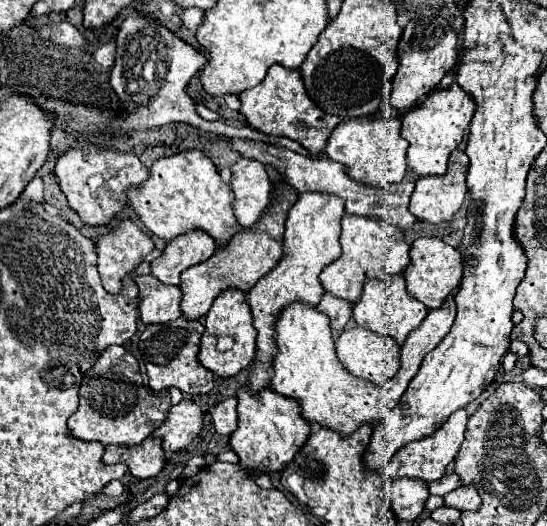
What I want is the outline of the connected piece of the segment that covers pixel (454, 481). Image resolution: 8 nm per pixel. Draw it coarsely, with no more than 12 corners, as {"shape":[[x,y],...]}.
{"shape":[[455,472],[429,484],[429,492],[445,496],[459,486]]}

